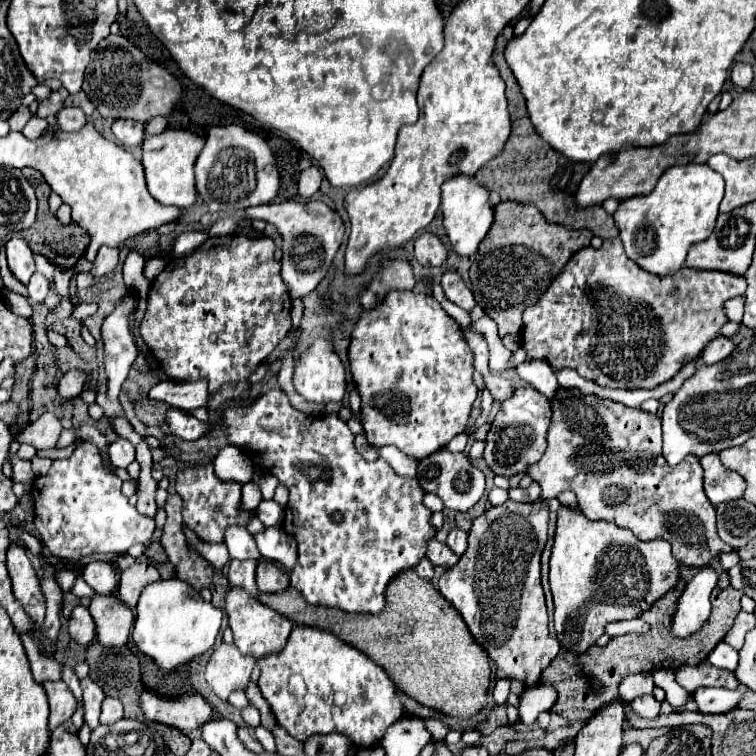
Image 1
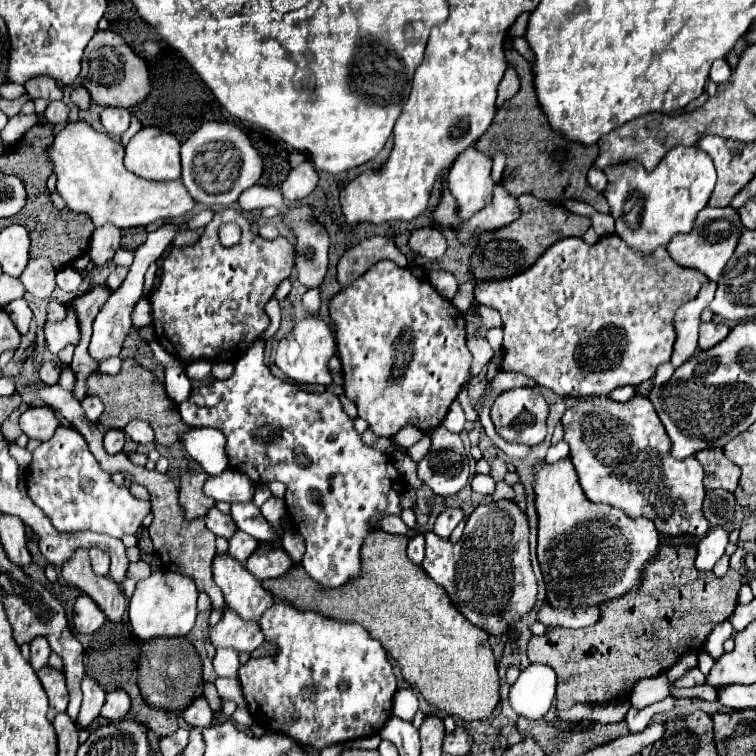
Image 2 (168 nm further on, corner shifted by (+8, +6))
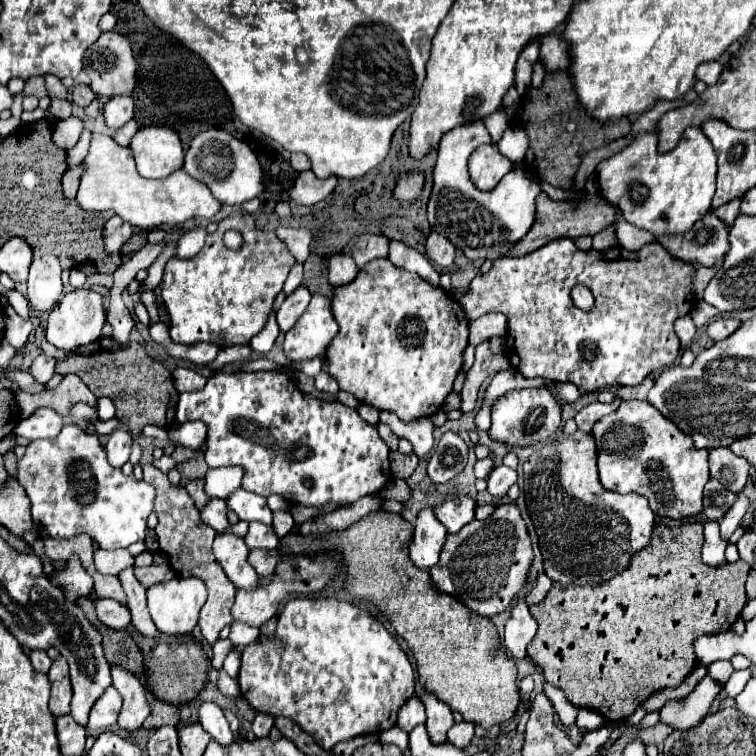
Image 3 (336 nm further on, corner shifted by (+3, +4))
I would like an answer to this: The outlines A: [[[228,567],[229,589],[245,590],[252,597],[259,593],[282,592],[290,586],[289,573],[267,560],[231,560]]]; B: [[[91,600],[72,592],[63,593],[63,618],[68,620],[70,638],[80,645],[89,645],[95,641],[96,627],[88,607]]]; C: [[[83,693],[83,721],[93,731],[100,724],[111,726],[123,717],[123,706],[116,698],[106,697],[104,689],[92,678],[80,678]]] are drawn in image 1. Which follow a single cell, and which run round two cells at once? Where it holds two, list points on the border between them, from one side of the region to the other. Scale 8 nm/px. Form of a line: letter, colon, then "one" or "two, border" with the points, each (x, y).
A: two, border (257, 562), (254, 580), (259, 592)
B: two, border (87, 608), (83, 605), (76, 605), (69, 613), (68, 619)
C: two, border (107, 697), (100, 704), (98, 717), (100, 723)

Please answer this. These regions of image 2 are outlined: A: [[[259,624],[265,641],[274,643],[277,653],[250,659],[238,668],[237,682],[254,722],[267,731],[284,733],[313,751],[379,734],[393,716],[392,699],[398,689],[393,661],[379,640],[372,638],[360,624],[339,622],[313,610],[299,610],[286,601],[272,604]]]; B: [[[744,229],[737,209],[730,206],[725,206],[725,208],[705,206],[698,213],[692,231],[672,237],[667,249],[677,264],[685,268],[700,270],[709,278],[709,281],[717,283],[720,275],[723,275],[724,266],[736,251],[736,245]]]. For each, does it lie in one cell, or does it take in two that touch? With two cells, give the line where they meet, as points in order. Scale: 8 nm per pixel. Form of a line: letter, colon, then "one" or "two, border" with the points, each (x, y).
A: one
B: one

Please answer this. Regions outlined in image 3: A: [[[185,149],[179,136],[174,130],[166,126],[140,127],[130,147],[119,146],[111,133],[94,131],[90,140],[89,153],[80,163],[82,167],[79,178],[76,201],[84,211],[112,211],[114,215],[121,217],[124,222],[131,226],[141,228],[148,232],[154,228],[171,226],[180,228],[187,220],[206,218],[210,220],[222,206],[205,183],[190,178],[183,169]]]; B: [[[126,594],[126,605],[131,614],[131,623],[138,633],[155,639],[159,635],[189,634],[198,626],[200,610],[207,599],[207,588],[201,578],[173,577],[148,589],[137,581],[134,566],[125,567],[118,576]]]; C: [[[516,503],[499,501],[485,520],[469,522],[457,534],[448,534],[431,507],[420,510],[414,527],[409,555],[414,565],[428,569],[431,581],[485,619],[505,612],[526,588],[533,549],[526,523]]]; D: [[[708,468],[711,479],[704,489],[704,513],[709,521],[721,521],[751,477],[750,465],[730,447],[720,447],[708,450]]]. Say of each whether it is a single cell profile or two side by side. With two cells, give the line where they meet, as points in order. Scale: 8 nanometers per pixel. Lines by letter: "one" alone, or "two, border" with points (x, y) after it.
A: two, border (130, 146), (135, 169), (144, 177), (166, 177), (170, 173), (181, 169)
B: two, border (147, 589), (145, 604), (148, 615), (160, 634)
C: two, border (447, 533), (437, 560), (430, 569)
D: two, border (711, 479), (713, 478), (736, 495)

